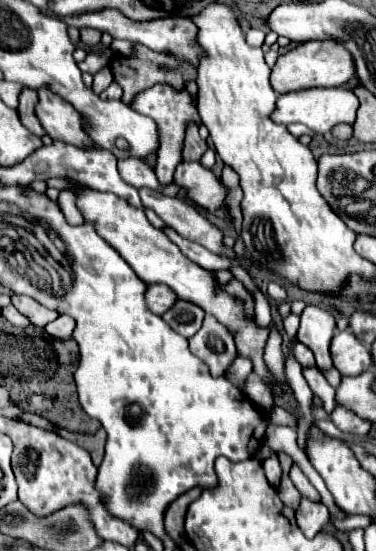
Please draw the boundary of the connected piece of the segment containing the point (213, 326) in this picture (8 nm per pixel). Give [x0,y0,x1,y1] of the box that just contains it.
[188,316,238,376]

